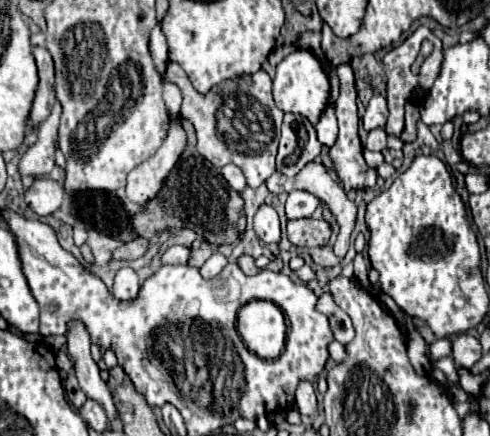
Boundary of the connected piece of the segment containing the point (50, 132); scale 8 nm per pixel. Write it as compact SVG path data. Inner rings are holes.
M60 105L52 107L52 113L46 121L40 123L38 141L20 157L18 171L22 177L44 177L54 169L54 143L58 139L58 123L60 123Z

